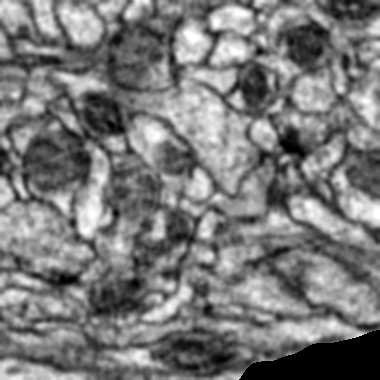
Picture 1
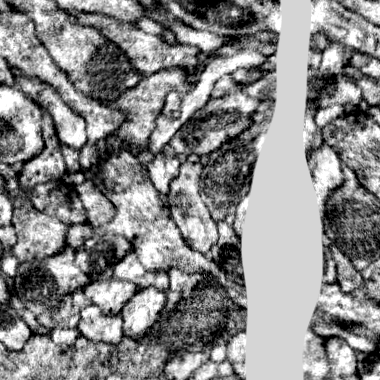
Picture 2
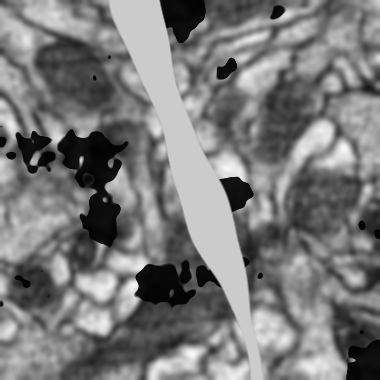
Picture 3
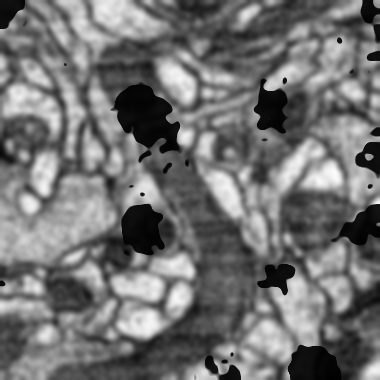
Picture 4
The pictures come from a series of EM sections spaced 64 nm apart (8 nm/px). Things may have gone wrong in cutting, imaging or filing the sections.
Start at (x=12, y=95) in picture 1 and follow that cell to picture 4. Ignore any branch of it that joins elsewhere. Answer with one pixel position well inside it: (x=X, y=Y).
(x=340, y=288)

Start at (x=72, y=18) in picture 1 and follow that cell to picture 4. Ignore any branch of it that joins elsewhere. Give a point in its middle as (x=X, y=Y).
(x=268, y=336)

